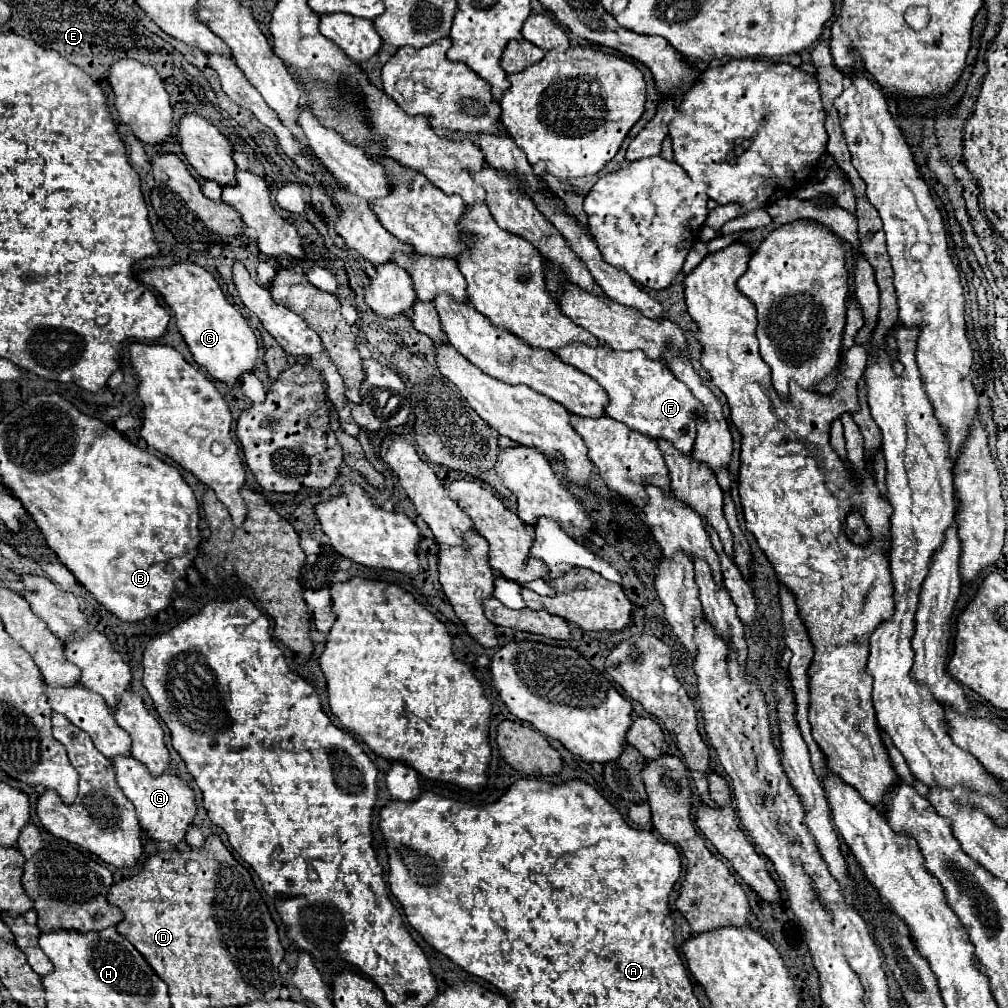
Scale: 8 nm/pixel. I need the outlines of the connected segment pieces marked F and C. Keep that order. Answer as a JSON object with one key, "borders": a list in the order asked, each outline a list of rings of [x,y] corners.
{"borders":[[[[570,343],[568,347],[552,349],[552,353],[566,365],[590,375],[608,393],[606,415],[628,425],[634,431],[662,437],[670,441],[678,451],[692,453],[696,439],[696,411],[700,413],[700,403],[694,399],[690,389],[672,377],[666,363],[660,359],[648,359],[642,351],[616,351],[608,345],[590,347],[584,343]]],[[[182,261],[166,269],[148,269],[140,279],[154,287],[176,315],[176,327],[184,337],[194,361],[202,365],[214,379],[236,387],[244,373],[256,369],[258,341],[246,319],[226,301],[212,273],[196,263]]]]}

